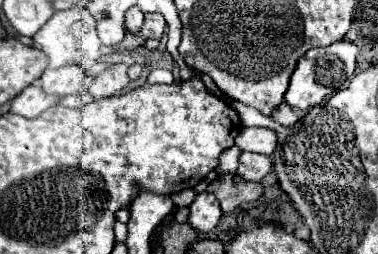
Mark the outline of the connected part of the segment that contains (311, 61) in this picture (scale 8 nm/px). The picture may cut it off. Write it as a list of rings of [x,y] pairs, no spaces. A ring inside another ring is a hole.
[[[339,40],[339,42],[335,42],[331,46],[325,46],[325,48],[309,50],[297,62],[297,68],[295,68],[293,76],[291,76],[289,90],[285,94],[285,102],[291,108],[301,108],[301,110],[321,104],[321,100],[325,96],[335,94],[337,90],[341,90],[355,76],[357,54],[359,54],[359,48],[353,42],[347,42],[347,40]]]

